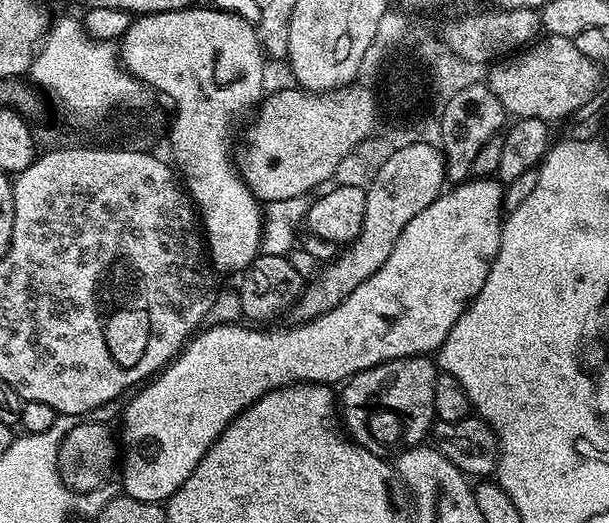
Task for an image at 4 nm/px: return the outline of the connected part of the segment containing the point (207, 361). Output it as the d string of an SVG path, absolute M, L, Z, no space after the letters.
M470 177L468 180L456 183L452 188L446 189L431 204L427 204L427 208L423 208L423 212L419 212L419 216L415 216L415 220L411 220L411 224L407 224L407 228L403 228L403 236L399 236L399 240L395 240L395 248L391 248L391 256L387 256L387 261L383 263L383 268L379 268L379 272L375 272L375 276L363 280L363 284L359 284L359 288L355 288L355 292L351 292L351 296L347 296L343 300L343 304L331 308L331 312L327 312L318 318L313 318L309 322L293 324L290 330L265 330L269 328L250 328L248 325L245 325L246 327L241 326L242 324L226 324L224 326L206 325L200 332L194 333L189 341L185 343L185 349L164 370L160 371L156 377L146 381L132 395L134 398L126 406L123 406L123 409L120 411L121 434L119 430L119 446L121 451L119 454L119 478L121 474L121 486L125 489L122 491L135 500L158 504L168 503L170 496L181 487L183 480L187 480L187 476L191 476L191 472L195 472L199 460L203 460L203 456L209 451L211 444L215 444L215 440L219 435L237 419L237 415L243 413L250 404L261 399L264 394L269 394L273 390L279 390L283 386L295 386L302 382L315 382L318 384L334 384L333 382L337 382L336 384L341 384L352 378L354 374L363 372L367 368L375 368L387 360L399 360L400 358L410 358L411 356L429 356L434 352L440 351L441 345L447 340L451 328L455 328L461 313L475 300L475 296L479 296L479 292L487 280L487 272L491 272L491 264L501 247L502 225L502 183L494 180L492 177Z

